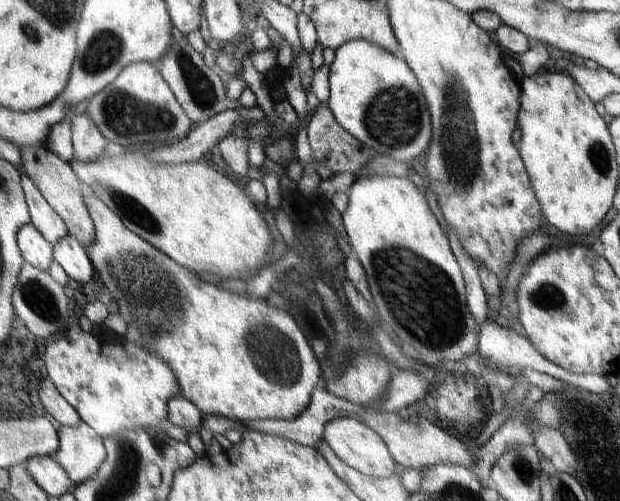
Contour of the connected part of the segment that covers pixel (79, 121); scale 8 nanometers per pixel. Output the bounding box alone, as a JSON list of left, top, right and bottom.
[70,112,108,163]

